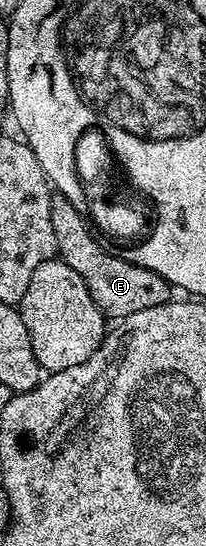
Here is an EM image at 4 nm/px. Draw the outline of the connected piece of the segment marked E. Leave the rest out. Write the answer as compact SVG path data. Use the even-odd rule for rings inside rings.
M62 195L52 196L51 218L53 235L57 235L58 256L65 263L69 263L69 267L73 267L77 275L81 275L85 287L89 287L89 295L93 295L93 303L97 303L97 307L108 318L122 319L137 311L145 311L145 307L157 307L172 300L172 286L161 275L157 275L152 269L121 259L110 248L103 246L102 249L91 238L92 230L89 228L88 218L80 209L73 207L69 199Z

